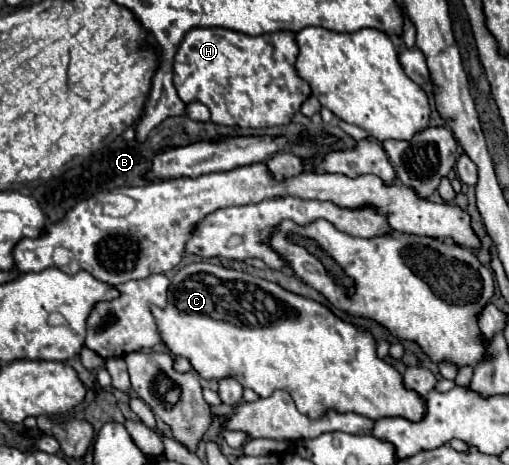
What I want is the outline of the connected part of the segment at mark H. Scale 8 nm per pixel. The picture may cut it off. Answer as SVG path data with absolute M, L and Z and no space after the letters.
M193 28L175 52L173 84L185 104L205 104L215 124L239 128L285 126L311 96L309 84L297 74L297 54L299 46L289 30L249 36L227 28Z

